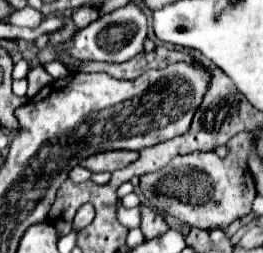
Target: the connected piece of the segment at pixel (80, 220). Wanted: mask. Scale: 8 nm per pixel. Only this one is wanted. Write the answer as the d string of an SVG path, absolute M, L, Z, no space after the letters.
M83 204L83 206L77 210L75 220L73 220L75 230L81 230L81 228L85 228L87 224L91 224L93 218L95 218L95 208L91 208L91 204Z

